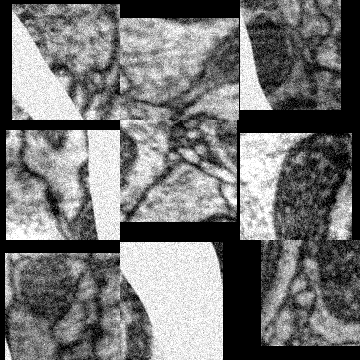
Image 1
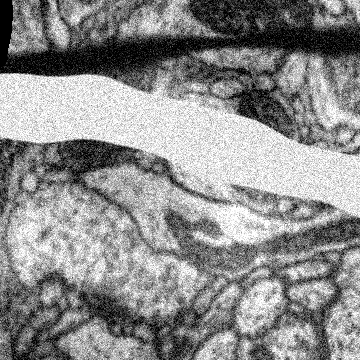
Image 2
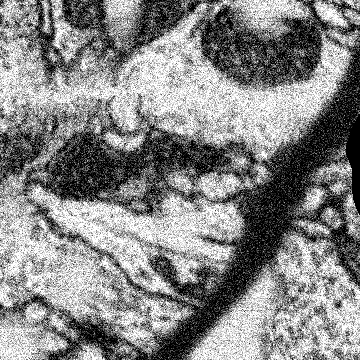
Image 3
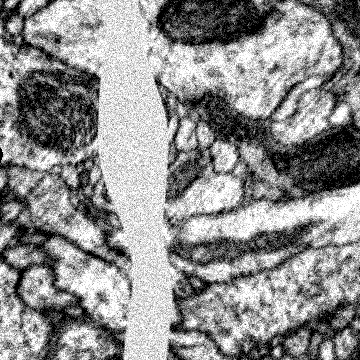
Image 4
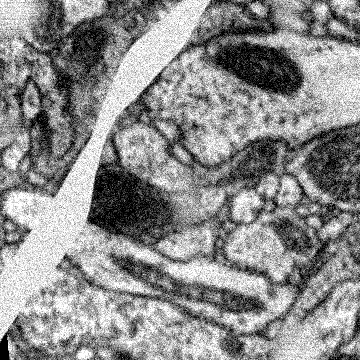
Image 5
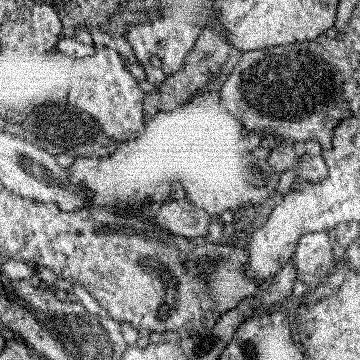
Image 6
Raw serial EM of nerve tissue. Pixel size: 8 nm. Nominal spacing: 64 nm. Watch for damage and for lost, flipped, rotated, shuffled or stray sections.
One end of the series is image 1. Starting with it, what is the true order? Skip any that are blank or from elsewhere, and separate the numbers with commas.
1, 2, 3, 4, 5, 6

